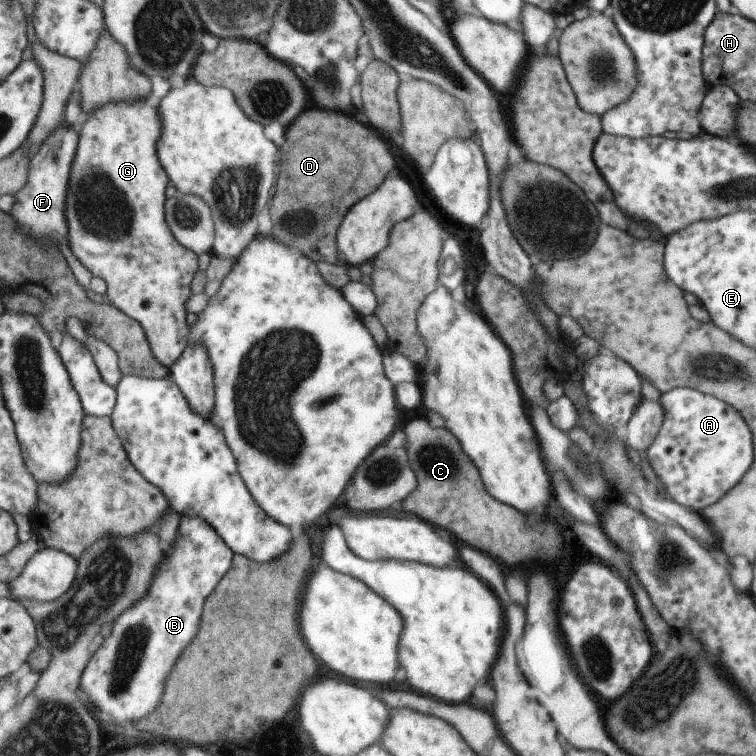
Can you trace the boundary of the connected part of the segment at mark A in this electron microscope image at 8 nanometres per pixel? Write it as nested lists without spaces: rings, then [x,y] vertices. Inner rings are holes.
[[[673,387],[668,392],[660,394],[661,408],[665,410],[664,422],[660,432],[653,438],[653,443],[647,448],[647,460],[653,473],[658,478],[665,494],[675,504],[693,511],[701,511],[711,504],[717,503],[725,492],[739,482],[741,476],[748,471],[753,462],[753,448],[751,448],[751,434],[745,426],[739,412],[731,405],[716,397],[705,395],[697,389]]]

